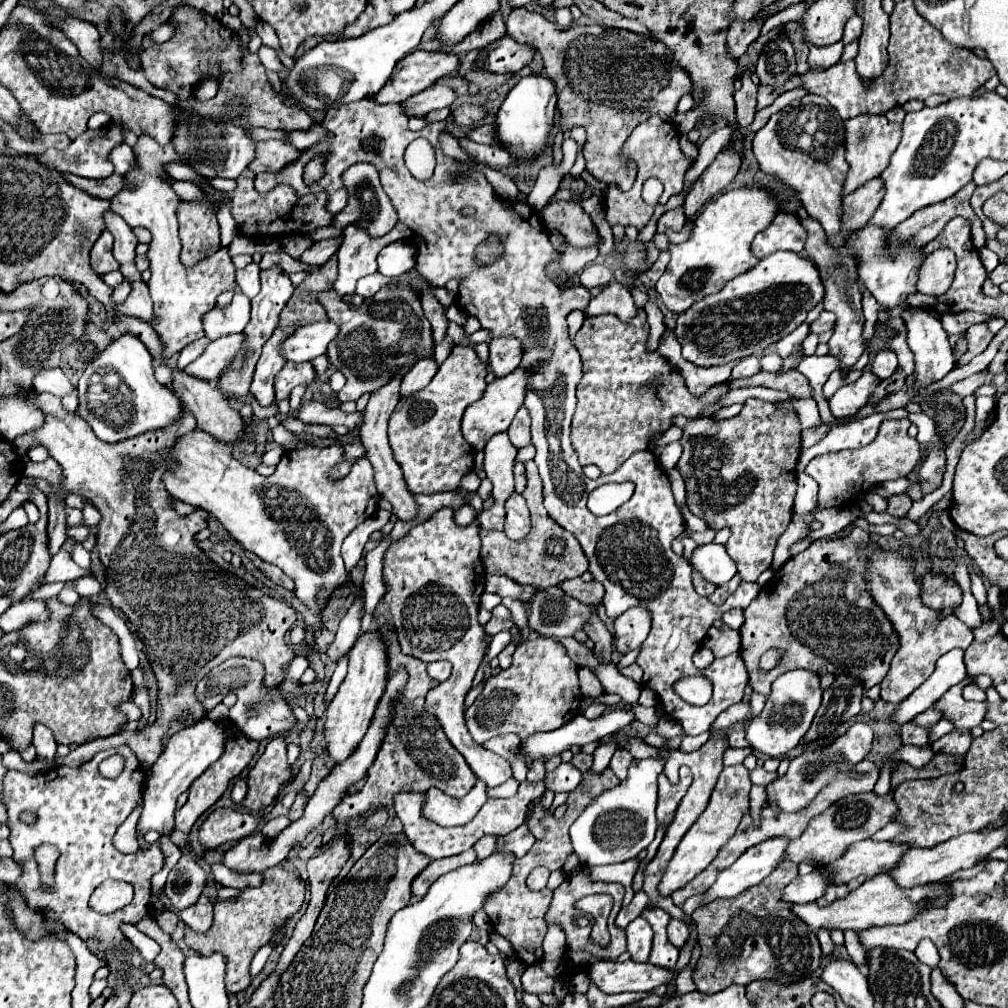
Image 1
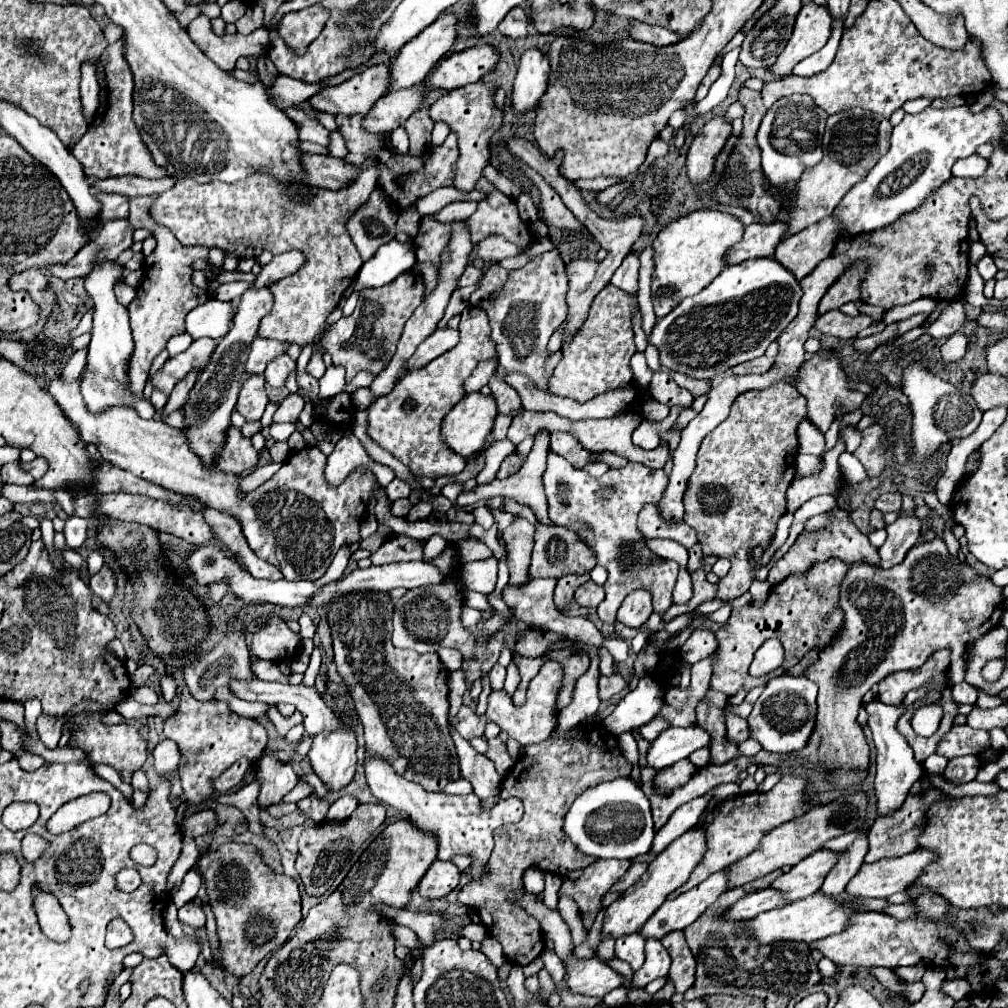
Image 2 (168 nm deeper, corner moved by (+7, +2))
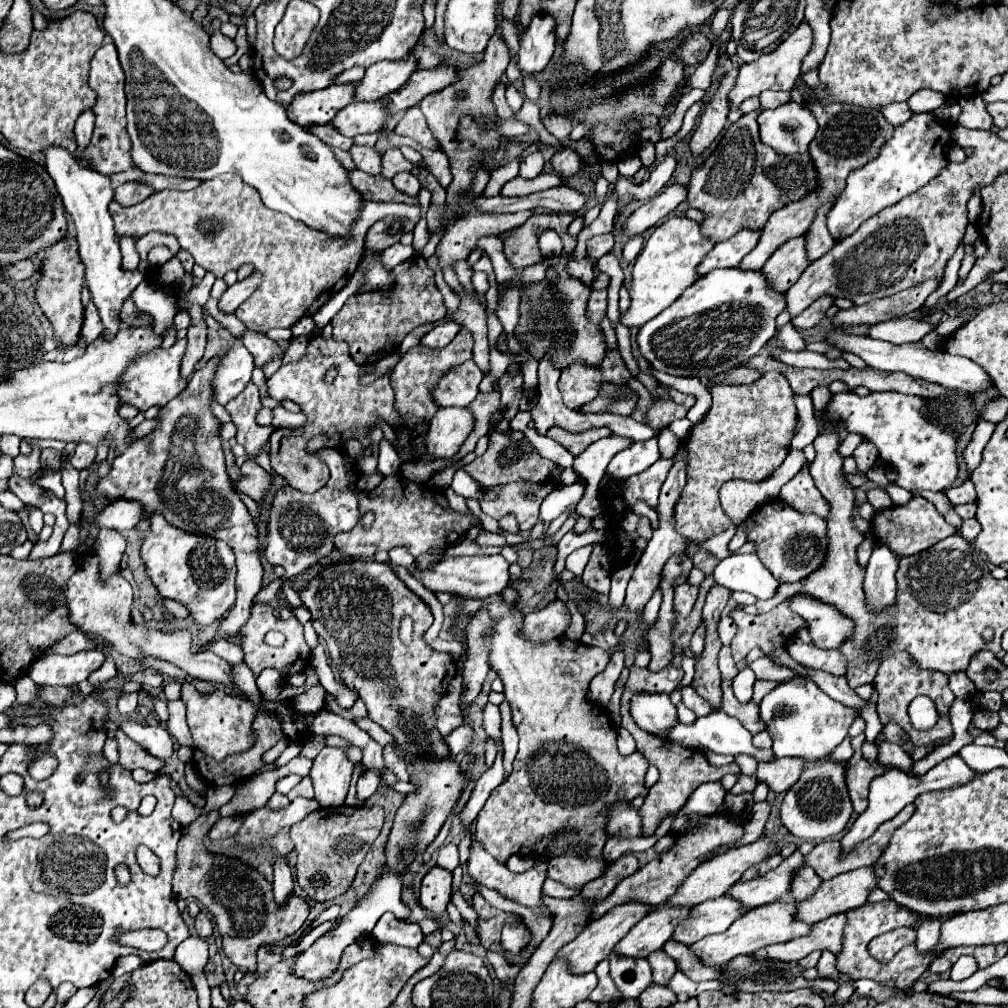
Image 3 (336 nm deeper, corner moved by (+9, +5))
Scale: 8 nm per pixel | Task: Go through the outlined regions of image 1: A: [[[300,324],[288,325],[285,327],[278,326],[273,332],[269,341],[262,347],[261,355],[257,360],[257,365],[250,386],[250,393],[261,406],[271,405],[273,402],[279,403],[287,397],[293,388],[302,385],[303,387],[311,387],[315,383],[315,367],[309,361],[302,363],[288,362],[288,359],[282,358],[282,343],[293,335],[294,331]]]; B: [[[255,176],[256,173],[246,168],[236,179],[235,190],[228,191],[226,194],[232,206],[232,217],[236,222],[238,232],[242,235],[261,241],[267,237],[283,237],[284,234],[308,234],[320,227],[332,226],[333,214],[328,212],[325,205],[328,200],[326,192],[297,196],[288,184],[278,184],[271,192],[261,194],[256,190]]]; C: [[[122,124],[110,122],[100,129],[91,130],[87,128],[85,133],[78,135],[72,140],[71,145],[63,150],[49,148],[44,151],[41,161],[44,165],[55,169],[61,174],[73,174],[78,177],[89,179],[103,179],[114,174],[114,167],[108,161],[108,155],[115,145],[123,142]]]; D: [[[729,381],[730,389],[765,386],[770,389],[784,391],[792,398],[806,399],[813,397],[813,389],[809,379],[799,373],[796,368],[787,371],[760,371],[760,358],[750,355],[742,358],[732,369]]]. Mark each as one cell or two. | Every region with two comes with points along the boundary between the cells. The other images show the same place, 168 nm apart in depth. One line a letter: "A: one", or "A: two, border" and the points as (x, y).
A: two, border (288, 362), (274, 376), (273, 391), (275, 401)
B: one
C: one
D: two, border (760, 371), (747, 377), (732, 379)

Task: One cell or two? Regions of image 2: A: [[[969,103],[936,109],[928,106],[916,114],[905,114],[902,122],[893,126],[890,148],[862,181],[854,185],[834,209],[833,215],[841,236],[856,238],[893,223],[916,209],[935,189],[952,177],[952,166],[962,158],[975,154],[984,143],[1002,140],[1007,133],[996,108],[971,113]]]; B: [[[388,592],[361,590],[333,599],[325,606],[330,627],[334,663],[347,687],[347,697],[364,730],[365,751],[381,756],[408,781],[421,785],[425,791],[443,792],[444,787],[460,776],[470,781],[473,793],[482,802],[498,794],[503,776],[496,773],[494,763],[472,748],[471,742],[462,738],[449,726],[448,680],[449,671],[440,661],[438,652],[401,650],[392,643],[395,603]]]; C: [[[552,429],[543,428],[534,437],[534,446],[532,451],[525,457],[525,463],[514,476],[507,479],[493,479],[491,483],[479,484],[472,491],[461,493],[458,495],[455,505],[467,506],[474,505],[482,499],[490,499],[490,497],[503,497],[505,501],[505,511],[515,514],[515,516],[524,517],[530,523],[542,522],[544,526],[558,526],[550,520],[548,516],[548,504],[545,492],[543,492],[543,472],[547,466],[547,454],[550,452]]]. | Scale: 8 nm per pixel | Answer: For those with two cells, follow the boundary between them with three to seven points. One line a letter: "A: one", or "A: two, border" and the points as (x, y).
A: one
B: two, border (451, 730), (451, 739), (454, 743), (461, 775)
C: two, border (503, 498), (509, 497), (524, 507), (529, 508), (537, 521)

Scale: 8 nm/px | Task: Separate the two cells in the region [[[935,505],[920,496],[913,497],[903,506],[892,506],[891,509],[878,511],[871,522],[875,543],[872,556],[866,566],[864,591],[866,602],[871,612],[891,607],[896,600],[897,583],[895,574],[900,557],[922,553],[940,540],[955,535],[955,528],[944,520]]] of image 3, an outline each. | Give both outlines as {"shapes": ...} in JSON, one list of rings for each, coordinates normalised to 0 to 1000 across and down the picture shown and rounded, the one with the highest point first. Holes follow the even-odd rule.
{"shapes":[[[[909,492],[896,502],[885,502],[884,505],[871,507],[864,518],[864,526],[870,537],[878,538],[878,541],[881,541],[890,553],[896,553],[915,549],[916,546],[924,544],[933,536],[947,531],[947,524],[937,515],[925,498]]],[[[868,536],[866,545],[859,562],[857,586],[861,603],[870,607],[884,602],[889,595],[888,569],[893,553],[878,538]]]]}

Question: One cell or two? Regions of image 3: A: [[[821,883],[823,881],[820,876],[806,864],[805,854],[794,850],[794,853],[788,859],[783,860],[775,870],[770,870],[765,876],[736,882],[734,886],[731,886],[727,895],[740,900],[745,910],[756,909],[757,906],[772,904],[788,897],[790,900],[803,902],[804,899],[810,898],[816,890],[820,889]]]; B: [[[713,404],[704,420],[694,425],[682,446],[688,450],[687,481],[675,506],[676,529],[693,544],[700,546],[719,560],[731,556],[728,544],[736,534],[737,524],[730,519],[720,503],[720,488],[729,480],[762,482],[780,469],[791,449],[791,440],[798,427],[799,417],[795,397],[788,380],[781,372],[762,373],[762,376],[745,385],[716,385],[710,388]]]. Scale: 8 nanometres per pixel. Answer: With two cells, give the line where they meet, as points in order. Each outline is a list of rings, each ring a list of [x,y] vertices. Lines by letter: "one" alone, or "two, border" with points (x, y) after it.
A: two, border (806, 864), (791, 882), (789, 896)
B: two, border (736, 526), (730, 525), (725, 530), (712, 535), (698, 545)

